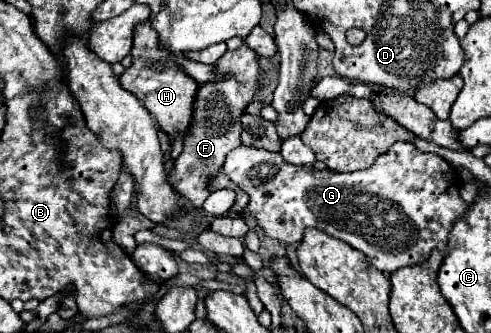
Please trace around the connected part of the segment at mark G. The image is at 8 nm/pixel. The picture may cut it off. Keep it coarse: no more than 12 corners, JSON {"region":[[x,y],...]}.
{"region":[[410,142],[338,174],[240,146],[222,172],[266,236],[312,226],[386,274],[468,210]]}

